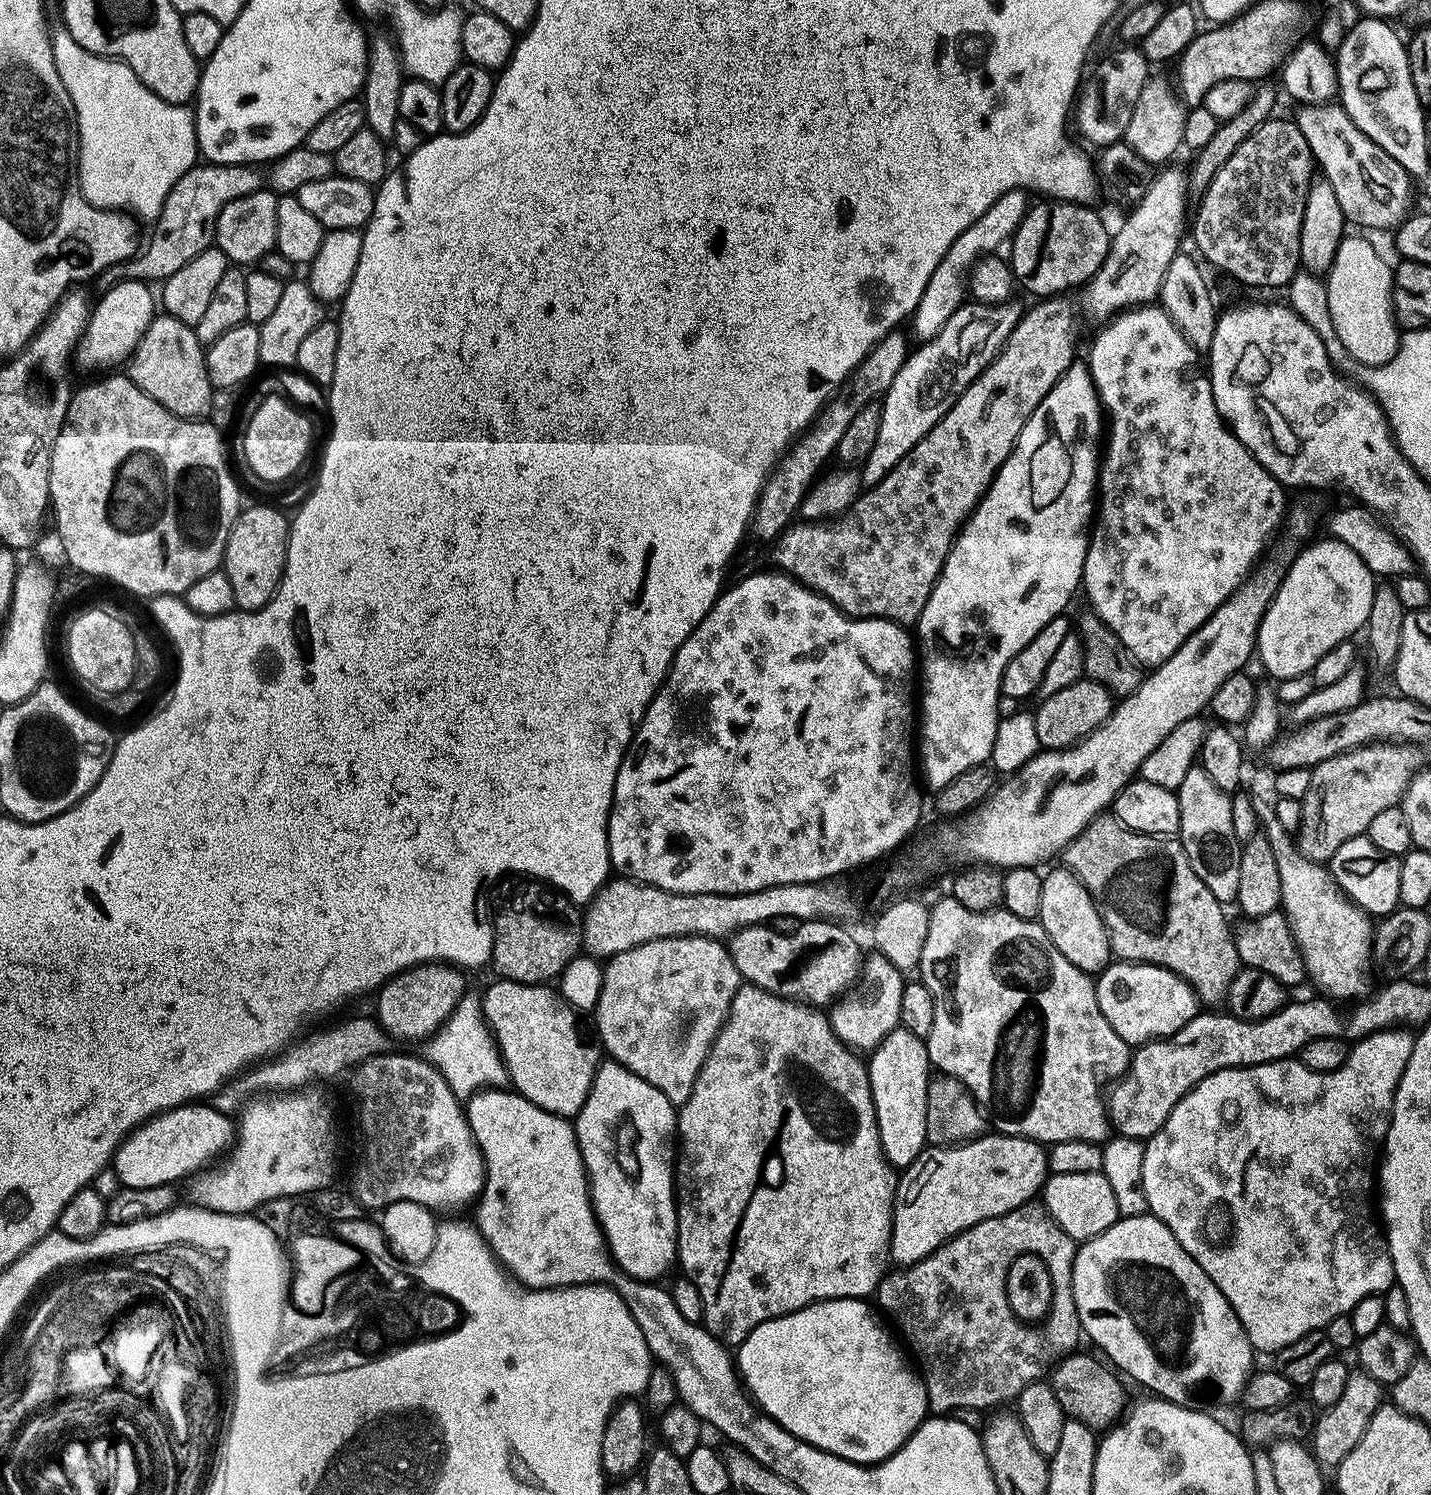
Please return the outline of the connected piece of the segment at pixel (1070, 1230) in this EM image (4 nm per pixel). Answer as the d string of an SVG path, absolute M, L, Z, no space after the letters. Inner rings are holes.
M1103 1171L1086 1174L1058 1172L1049 1175L1042 1185L1043 1192L1042 1204L1048 1215L1069 1238L1077 1242L1087 1242L1102 1234L1111 1224L1115 1224L1120 1216L1118 1202L1114 1202L1114 1190L1110 1190L1110 1182Z

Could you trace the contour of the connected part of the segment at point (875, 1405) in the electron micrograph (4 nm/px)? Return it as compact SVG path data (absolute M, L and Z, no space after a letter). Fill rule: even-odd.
M860 1298L822 1300L810 1304L806 1308L799 1308L797 1312L791 1312L785 1316L776 1316L772 1320L762 1322L735 1349L734 1363L743 1387L756 1407L765 1416L770 1417L774 1422L778 1422L786 1431L794 1434L802 1442L806 1442L810 1446L820 1448L823 1452L829 1452L838 1458L849 1460L855 1464L871 1466L880 1463L888 1456L893 1456L916 1433L916 1427L929 1415L930 1409L928 1407L928 1391L924 1381L920 1379L917 1369L911 1363L908 1365L904 1361L905 1353L903 1351L900 1353L896 1349L891 1334L872 1317L871 1310L864 1304L867 1303Z

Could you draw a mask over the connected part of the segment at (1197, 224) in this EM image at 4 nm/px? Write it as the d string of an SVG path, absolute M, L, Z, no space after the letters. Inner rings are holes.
M1271 118L1257 126L1234 150L1229 161L1214 174L1207 190L1195 205L1190 220L1190 240L1192 236L1199 259L1205 265L1213 264L1218 271L1233 276L1248 288L1283 289L1288 285L1294 274L1301 271L1302 214L1306 210L1308 188L1314 183L1312 168L1314 170L1310 146L1295 122Z

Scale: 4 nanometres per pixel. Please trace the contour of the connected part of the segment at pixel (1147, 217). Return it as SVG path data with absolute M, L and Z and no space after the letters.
M1165 167L1153 175L1152 185L1146 190L1144 197L1136 201L1132 212L1124 220L1120 229L1115 229L1110 240L1108 257L1104 265L1096 271L1096 275L1088 281L1084 292L1084 308L1099 322L1107 322L1113 316L1137 306L1148 306L1159 297L1162 277L1166 274L1166 266L1174 262L1174 258L1181 251L1180 239L1186 236L1186 221L1190 216L1190 200L1188 197L1188 178L1183 171Z

